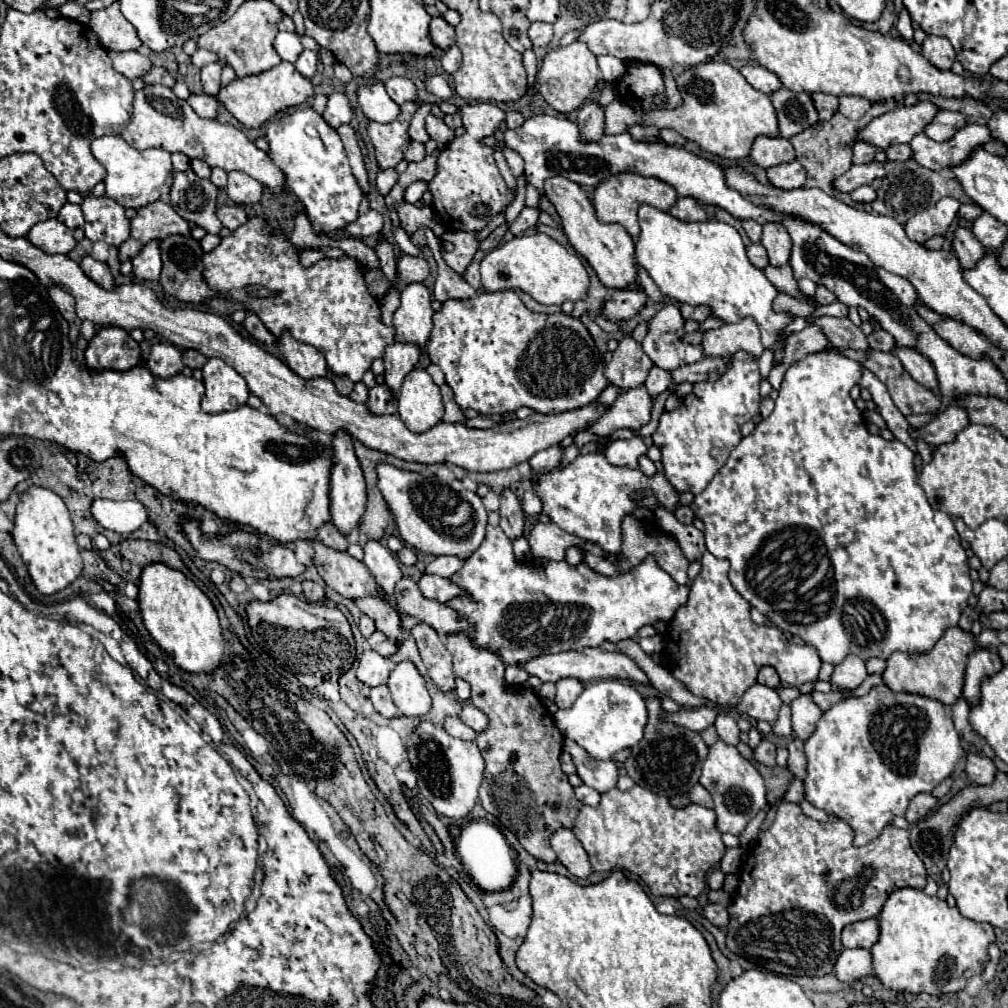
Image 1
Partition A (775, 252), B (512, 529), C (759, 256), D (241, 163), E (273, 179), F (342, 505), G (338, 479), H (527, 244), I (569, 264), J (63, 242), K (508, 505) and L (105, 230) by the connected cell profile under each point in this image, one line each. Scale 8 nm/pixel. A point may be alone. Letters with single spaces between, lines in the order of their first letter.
A
B K
C
D E
F G
H I
J
L

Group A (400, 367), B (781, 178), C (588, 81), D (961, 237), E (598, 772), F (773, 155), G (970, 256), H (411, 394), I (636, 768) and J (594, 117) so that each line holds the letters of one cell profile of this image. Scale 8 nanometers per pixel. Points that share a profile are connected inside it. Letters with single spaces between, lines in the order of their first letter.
A
B
C
D G
E
F
H
I
J

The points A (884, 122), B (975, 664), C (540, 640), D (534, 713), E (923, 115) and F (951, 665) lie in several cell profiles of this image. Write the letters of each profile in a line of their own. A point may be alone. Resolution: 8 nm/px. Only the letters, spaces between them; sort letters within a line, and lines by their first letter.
A E
B
C
D
F

